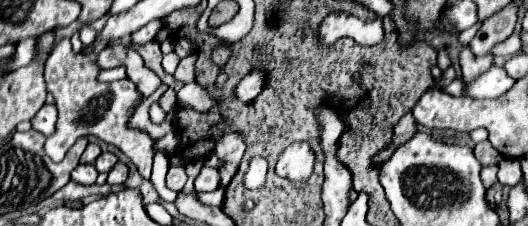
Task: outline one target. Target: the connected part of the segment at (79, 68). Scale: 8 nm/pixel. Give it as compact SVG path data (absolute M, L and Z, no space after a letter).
M70 38L60 40L54 46L52 54L48 56L46 66L44 66L44 80L46 80L48 92L56 100L58 122L56 122L56 132L50 138L46 138L46 144L44 144L46 154L54 162L60 162L78 136L98 136L100 140L110 142L116 148L120 148L132 160L138 172L144 178L150 178L154 138L150 138L146 132L132 130L126 126L132 116L134 104L140 98L140 94L136 92L136 86L128 78L116 80L110 84L100 84L96 80L98 70L92 70L92 66L94 66L94 56L74 54L70 46Z

